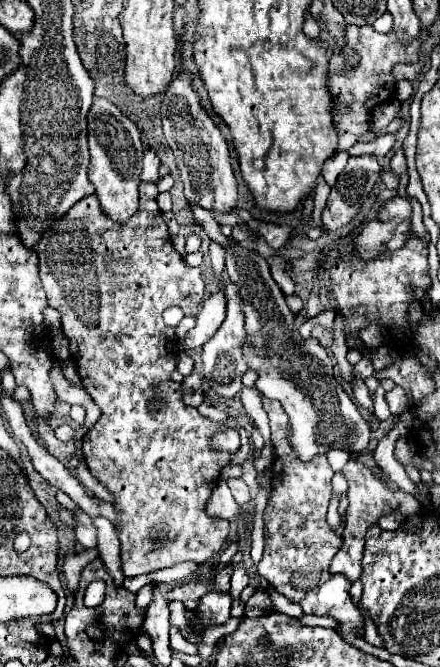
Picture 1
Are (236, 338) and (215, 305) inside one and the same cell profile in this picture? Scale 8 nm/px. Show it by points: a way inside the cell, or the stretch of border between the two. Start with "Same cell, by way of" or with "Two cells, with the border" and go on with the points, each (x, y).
Two cells, with the border (202, 347), (215, 335), (220, 324), (223, 324), (224, 316), (226, 316), (226, 295), (224, 293)

